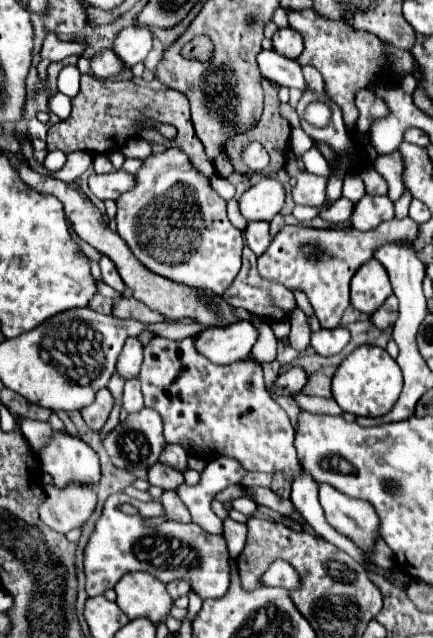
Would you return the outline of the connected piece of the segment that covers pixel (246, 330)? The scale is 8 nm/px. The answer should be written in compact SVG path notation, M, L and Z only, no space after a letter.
M238 321L236 325L200 331L194 335L194 347L206 359L218 365L228 365L246 359L256 337L258 331L250 321Z

